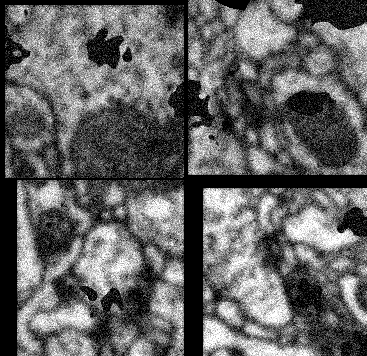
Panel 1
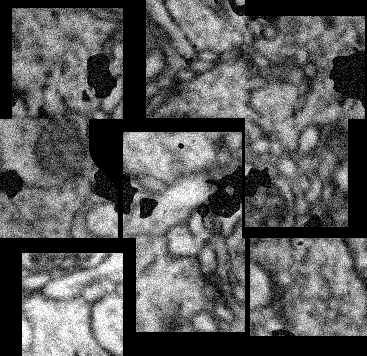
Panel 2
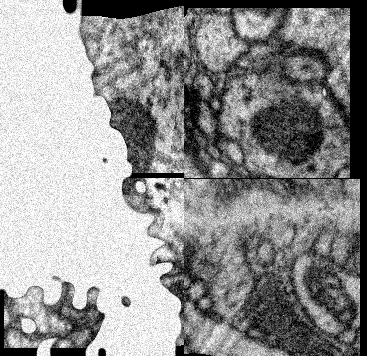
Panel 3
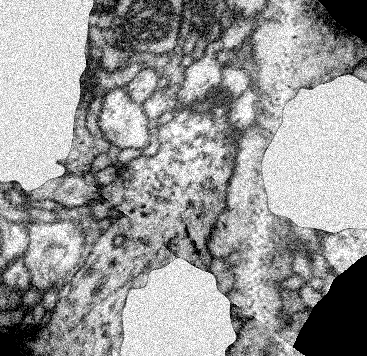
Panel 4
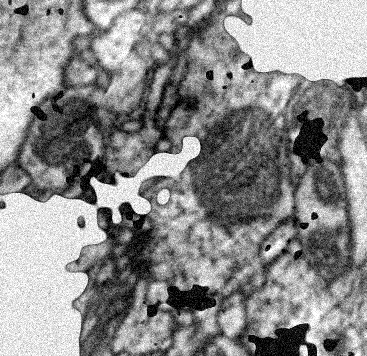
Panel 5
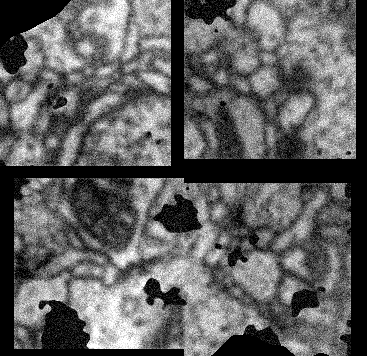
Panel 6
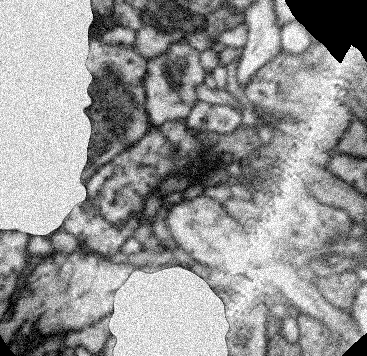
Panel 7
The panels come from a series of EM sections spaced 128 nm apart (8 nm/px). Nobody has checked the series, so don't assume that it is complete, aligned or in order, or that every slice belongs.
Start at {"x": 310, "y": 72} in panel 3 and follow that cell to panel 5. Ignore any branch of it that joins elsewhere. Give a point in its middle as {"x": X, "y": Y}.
{"x": 78, "y": 73}

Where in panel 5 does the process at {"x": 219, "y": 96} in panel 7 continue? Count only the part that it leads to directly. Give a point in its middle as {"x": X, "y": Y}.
{"x": 314, "y": 110}

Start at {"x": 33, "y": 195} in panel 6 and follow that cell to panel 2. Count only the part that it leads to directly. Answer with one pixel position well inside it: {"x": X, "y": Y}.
{"x": 308, "y": 140}

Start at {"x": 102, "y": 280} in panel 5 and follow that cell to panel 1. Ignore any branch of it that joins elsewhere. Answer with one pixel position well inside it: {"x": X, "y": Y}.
{"x": 306, "y": 254}

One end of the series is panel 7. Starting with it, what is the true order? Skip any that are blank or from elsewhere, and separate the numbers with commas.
7, 2, 6, 4, 3, 1, 5

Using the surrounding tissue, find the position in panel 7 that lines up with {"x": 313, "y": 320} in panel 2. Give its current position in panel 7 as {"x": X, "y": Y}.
{"x": 181, "y": 170}

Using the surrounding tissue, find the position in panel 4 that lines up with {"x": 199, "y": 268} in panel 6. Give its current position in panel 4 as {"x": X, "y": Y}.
{"x": 121, "y": 248}

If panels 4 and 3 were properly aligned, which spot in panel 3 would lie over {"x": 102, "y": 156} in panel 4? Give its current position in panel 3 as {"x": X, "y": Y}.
{"x": 228, "y": 160}

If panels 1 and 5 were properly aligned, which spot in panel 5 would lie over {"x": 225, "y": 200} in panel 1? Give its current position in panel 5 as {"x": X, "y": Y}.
{"x": 182, "y": 213}

